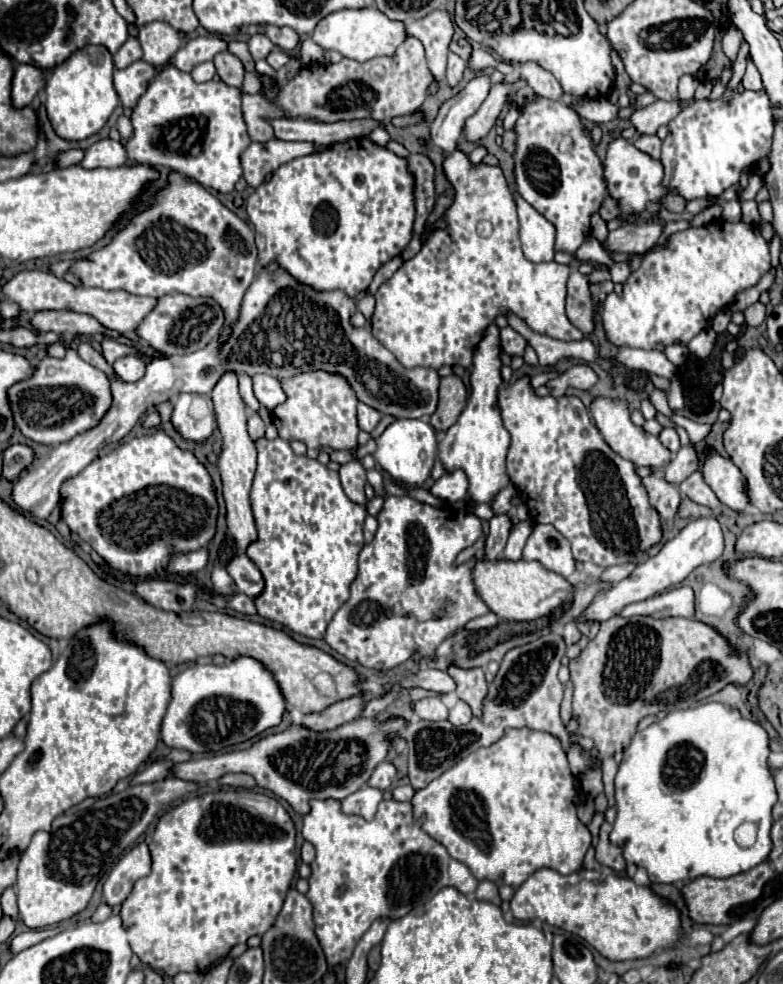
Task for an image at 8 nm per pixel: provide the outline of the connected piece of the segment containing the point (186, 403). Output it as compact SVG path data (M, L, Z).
M178 394L172 424L188 440L206 440L214 430L214 406L210 396Z

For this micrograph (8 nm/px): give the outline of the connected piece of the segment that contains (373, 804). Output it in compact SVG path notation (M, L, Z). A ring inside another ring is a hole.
M360 788L358 792L346 796L346 800L342 800L342 812L344 814L358 814L366 820L370 820L376 814L376 808L382 800L382 792L378 788Z

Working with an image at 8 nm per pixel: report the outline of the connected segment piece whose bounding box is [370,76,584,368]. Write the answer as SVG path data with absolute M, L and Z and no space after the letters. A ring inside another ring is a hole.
M476 76L470 80L456 96L446 100L438 116L434 118L430 126L430 140L436 148L444 154L444 174L446 180L454 188L454 202L444 212L446 226L442 230L436 230L428 234L426 242L422 244L422 250L410 258L404 260L402 266L394 272L390 280L386 280L376 290L376 310L370 318L372 334L380 344L384 344L400 364L406 368L426 366L426 368L440 368L444 364L450 366L464 366L468 368L472 364L472 354L478 342L484 336L484 330L498 318L516 314L522 318L534 332L556 338L556 340L582 340L584 334L570 324L564 312L564 300L566 300L566 280L570 274L570 266L562 266L556 262L542 262L534 264L528 262L520 250L519 219L516 216L516 204L512 198L512 192L506 184L504 172L500 166L486 166L480 162L478 166L472 166L468 154L458 150L458 140L462 138L464 122L480 108L482 100L486 100L490 90L490 78L488 76ZM456 158L456 168L450 168L450 160ZM480 220L488 220L494 226L492 236L482 238L476 234L476 224Z

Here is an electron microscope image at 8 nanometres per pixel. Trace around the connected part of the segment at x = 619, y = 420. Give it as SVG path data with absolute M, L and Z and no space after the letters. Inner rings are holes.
M594 398L590 404L590 416L596 424L596 428L600 430L600 434L604 436L606 444L620 454L622 458L634 462L636 466L650 466L654 470L662 470L664 464L670 460L670 450L652 434L648 434L644 428L634 426L630 420L630 410L628 410L628 402L626 400L612 400L612 398Z

